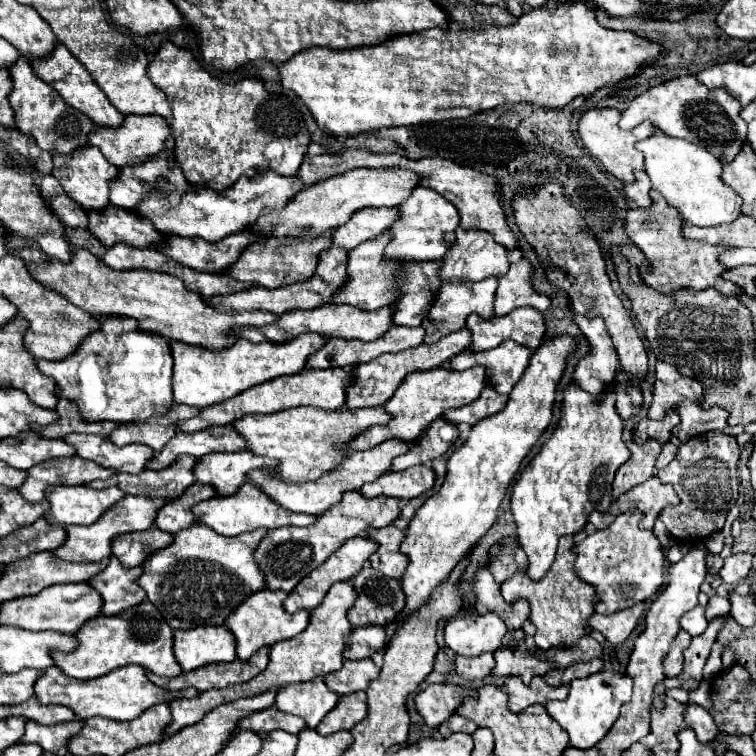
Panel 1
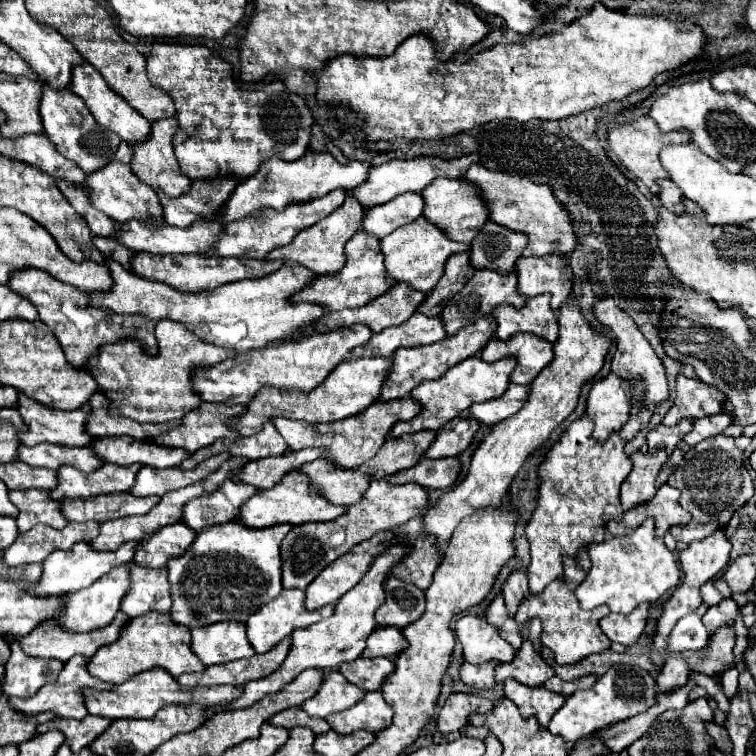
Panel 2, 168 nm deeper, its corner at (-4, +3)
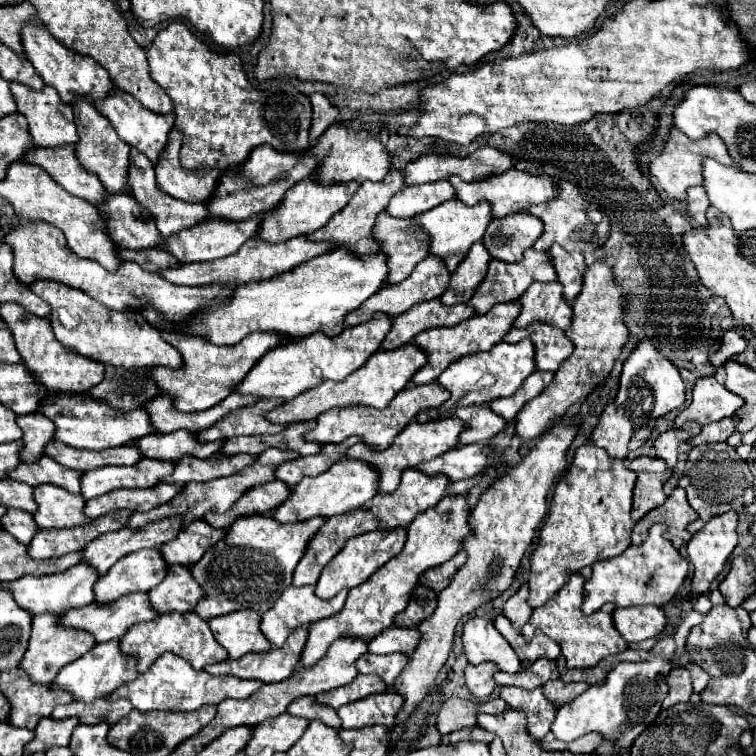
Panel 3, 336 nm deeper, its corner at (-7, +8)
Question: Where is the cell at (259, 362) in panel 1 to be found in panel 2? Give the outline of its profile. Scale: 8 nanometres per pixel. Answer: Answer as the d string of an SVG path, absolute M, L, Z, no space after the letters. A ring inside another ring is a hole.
M366 325L344 327L342 333L340 331L314 333L300 341L270 345L266 349L258 349L246 355L236 355L236 359L228 359L214 367L198 369L194 373L192 383L194 383L194 389L200 393L202 401L214 401L214 403L226 403L226 405L234 405L234 403L246 405L248 401L252 401L252 397L256 397L256 393L262 387L276 387L280 391L286 391L286 389L312 391L324 383L328 373L338 363L348 359L354 347L368 343L370 337L372 337L372 331Z

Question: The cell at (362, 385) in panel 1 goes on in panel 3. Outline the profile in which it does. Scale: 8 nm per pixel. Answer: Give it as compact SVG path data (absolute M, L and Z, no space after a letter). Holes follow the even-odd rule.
M519 302L495 304L495 308L491 308L491 312L483 314L483 316L473 316L473 318L469 318L465 322L459 322L459 324L455 324L451 328L435 328L435 330L425 330L425 332L417 334L415 336L415 344L419 344L419 348L423 348L423 352L427 354L427 364L415 372L415 376L411 378L411 382L415 386L431 384L431 382L437 380L437 376L453 360L457 360L457 356L475 354L475 352L483 352L483 350L493 348L513 328L515 316L519 316Z

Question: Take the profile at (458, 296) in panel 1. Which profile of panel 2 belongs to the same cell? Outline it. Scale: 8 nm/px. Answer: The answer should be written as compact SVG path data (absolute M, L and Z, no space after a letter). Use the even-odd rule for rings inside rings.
M480 269L474 273L474 277L466 283L466 287L456 293L456 305L446 305L444 311L442 311L442 321L444 321L444 327L448 331L448 335L454 335L456 329L460 327L466 327L486 315L492 313L494 307L498 307L500 303L504 301L514 301L518 299L520 295L516 293L516 271L508 273L508 275L500 275L492 269Z

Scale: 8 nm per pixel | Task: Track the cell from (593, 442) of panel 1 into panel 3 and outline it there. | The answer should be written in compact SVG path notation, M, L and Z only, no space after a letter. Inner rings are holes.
M591 440L577 448L573 466L555 486L545 524L539 530L541 540L531 556L531 594L527 602L533 608L543 606L583 566L615 558L625 550L625 544L631 544L633 520L629 514L635 478L635 472L623 460L611 458L607 450L597 448Z

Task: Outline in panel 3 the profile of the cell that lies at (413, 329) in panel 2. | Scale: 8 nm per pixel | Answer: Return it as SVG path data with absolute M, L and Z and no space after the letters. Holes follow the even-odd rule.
M439 298L431 300L431 302L417 304L415 308L411 308L407 312L403 312L401 316L393 318L391 332L383 340L381 348L383 350L395 350L403 344L409 344L423 330L443 328L443 326L449 328L449 326L459 324L459 322L471 318L471 316L475 316L475 312L471 312L471 308L467 308L465 304L443 306L439 302Z

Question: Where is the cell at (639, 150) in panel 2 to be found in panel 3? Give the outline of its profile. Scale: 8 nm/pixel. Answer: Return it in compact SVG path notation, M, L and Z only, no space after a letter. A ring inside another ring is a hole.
M671 128L663 150L655 156L655 160L649 162L649 172L651 172L651 176L657 178L657 182L659 182L661 188L667 192L669 198L685 200L685 198L687 198L687 194L685 194L687 188L701 184L701 158L707 156L707 154L717 152L717 146L719 146L717 160L719 160L721 164L733 164L731 158L727 156L727 148L723 148L723 142L721 142L721 140L719 140L719 144L717 144L715 138L691 140L691 138L687 138L683 132L679 132L677 128ZM711 146L713 146L713 148L711 148Z

